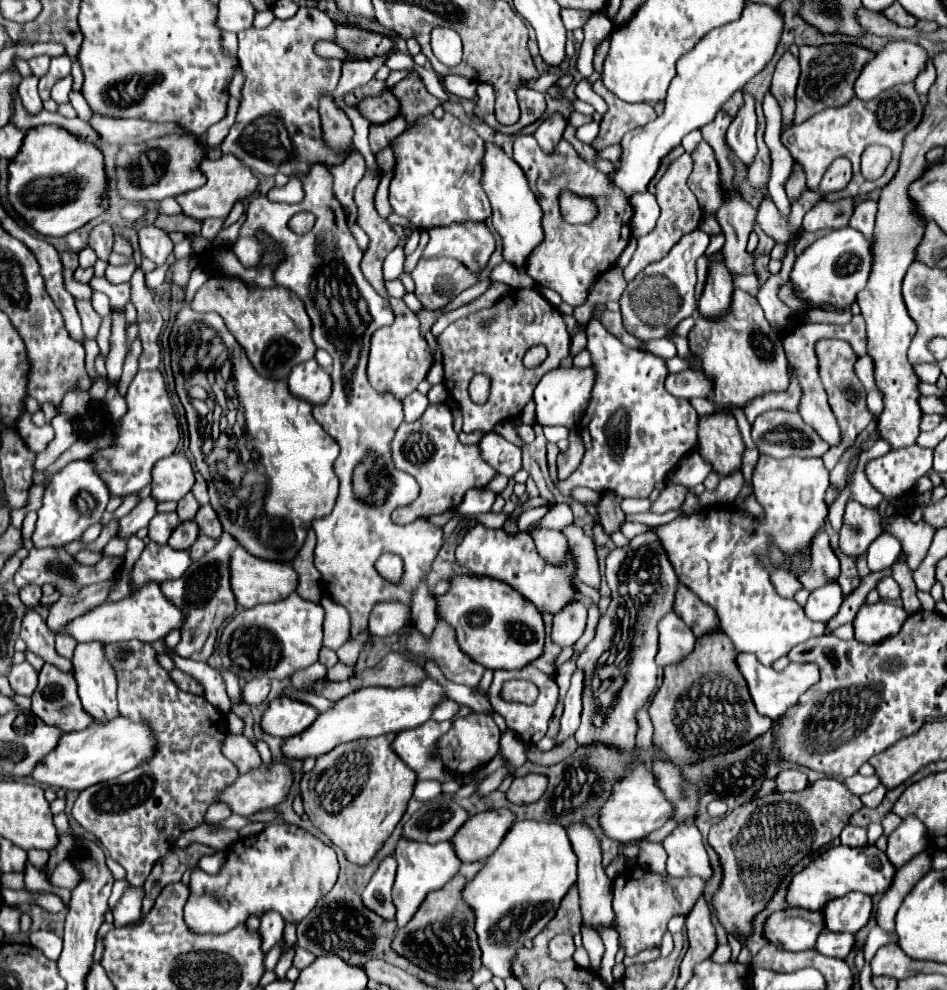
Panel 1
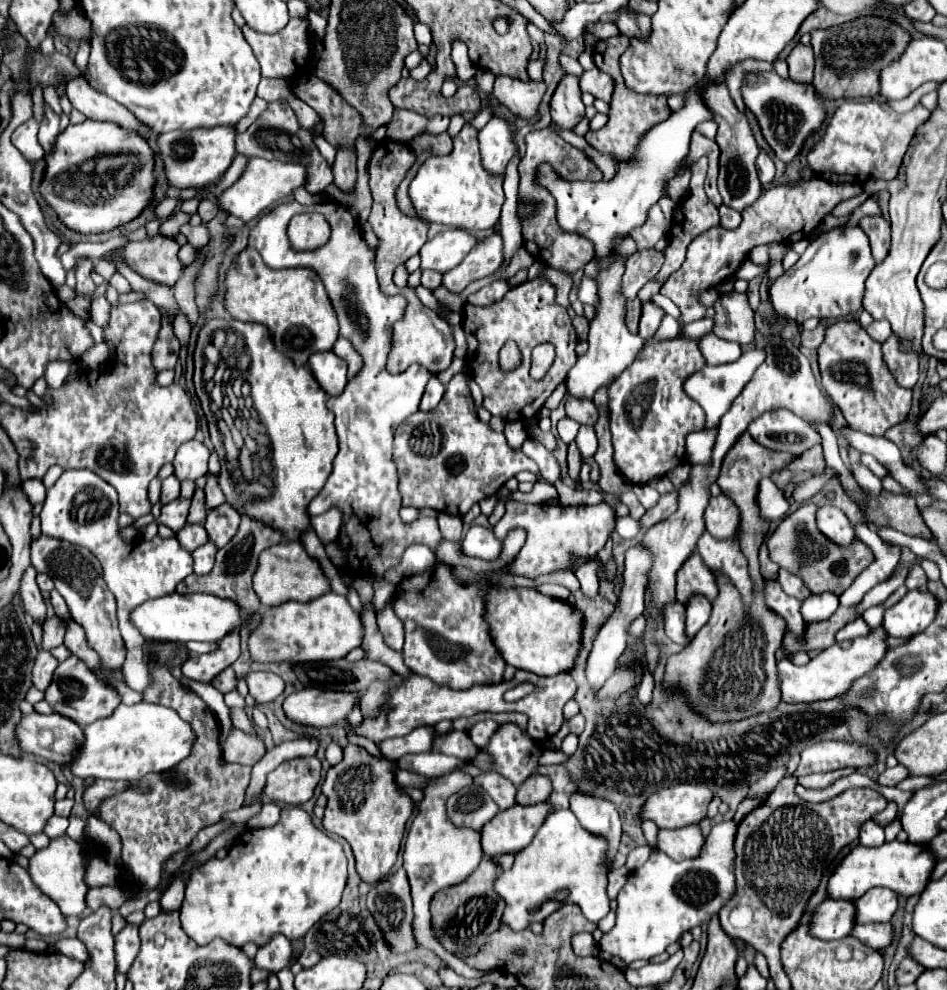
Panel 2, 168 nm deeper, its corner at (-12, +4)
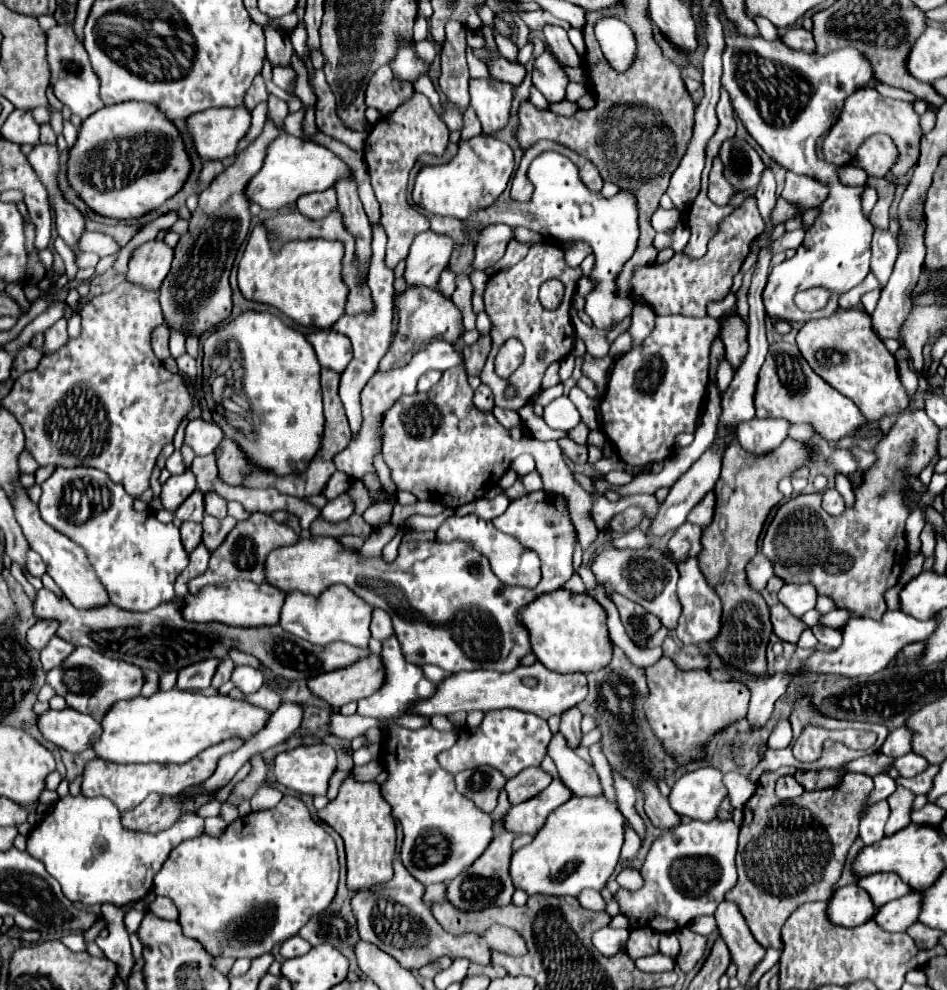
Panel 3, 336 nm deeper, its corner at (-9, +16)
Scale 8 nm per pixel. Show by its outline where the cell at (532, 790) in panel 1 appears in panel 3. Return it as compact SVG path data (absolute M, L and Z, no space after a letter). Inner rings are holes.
M526 768L518 776L510 778L506 784L506 794L510 800L510 806L516 806L520 802L526 802L528 798L536 796L540 790L544 790L552 778L542 768Z

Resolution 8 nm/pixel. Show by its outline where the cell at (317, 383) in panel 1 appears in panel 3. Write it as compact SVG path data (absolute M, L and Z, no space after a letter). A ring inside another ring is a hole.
M332 328L310 332L306 338L314 346L318 362L326 368L342 372L352 360L352 346L348 336L342 336L340 332L334 332Z

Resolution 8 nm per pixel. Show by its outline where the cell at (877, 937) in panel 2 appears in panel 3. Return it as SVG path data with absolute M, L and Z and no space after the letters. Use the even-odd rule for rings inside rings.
M910 892L898 900L892 900L878 908L876 922L888 932L906 932L914 922L918 922L922 910L922 892Z

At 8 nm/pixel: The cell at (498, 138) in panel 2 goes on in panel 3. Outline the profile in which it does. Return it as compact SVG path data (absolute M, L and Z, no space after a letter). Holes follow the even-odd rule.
M472 78L470 98L482 122L484 134L502 130L508 124L512 106L512 84L492 78Z

